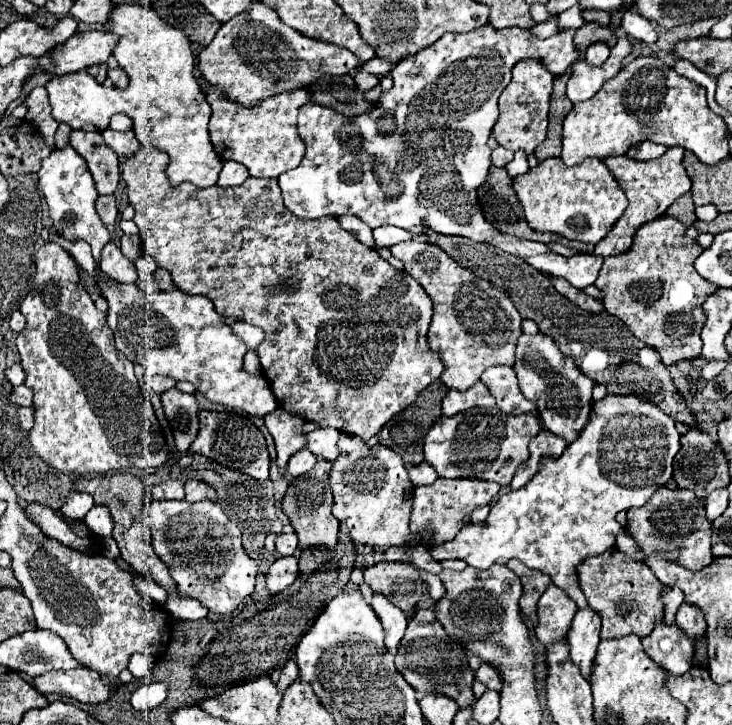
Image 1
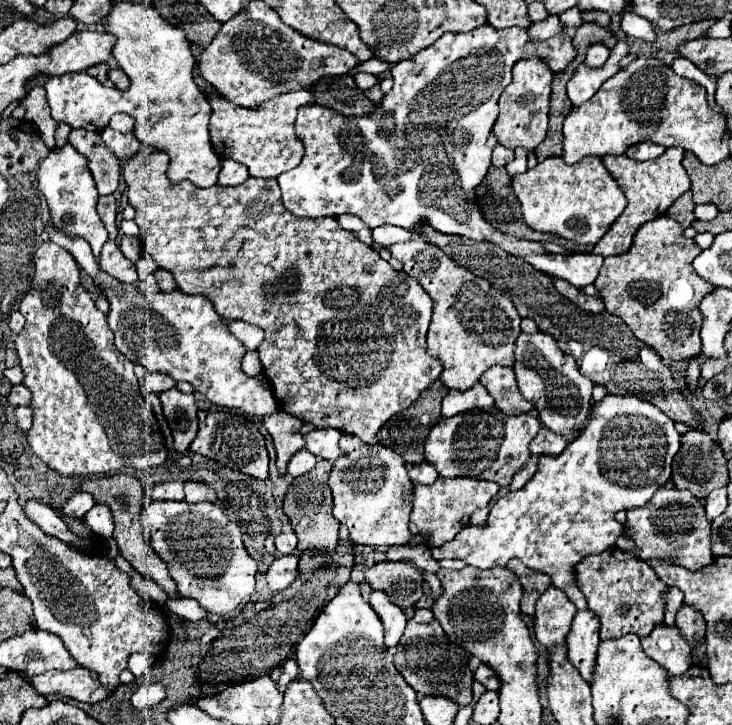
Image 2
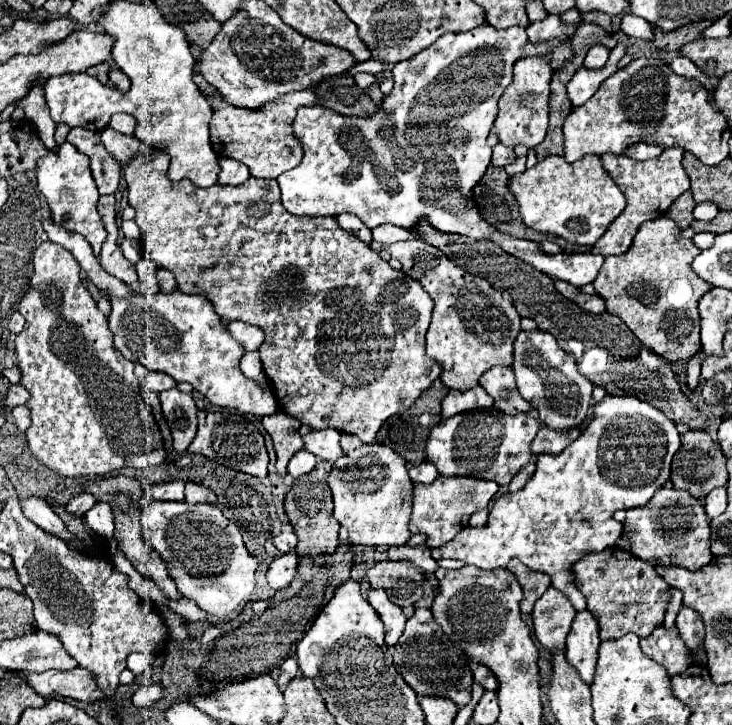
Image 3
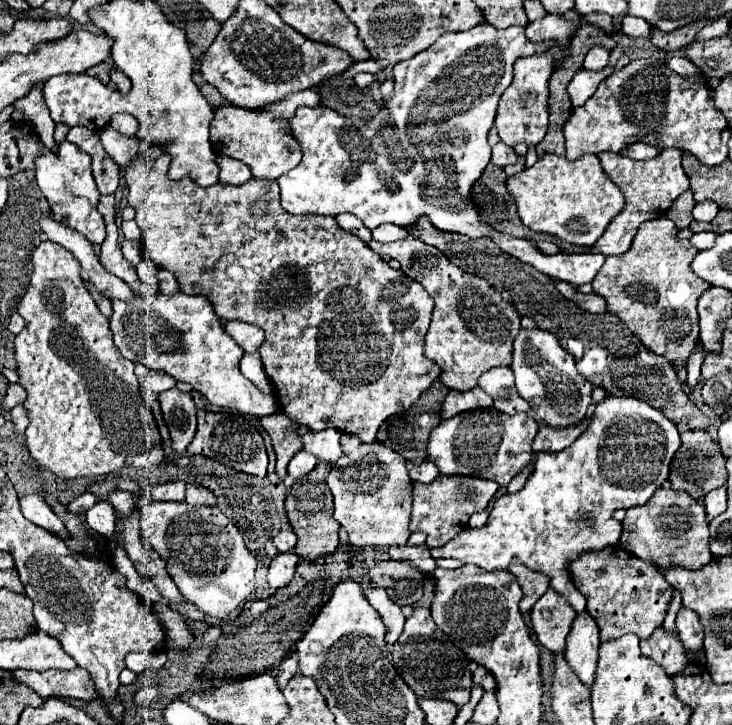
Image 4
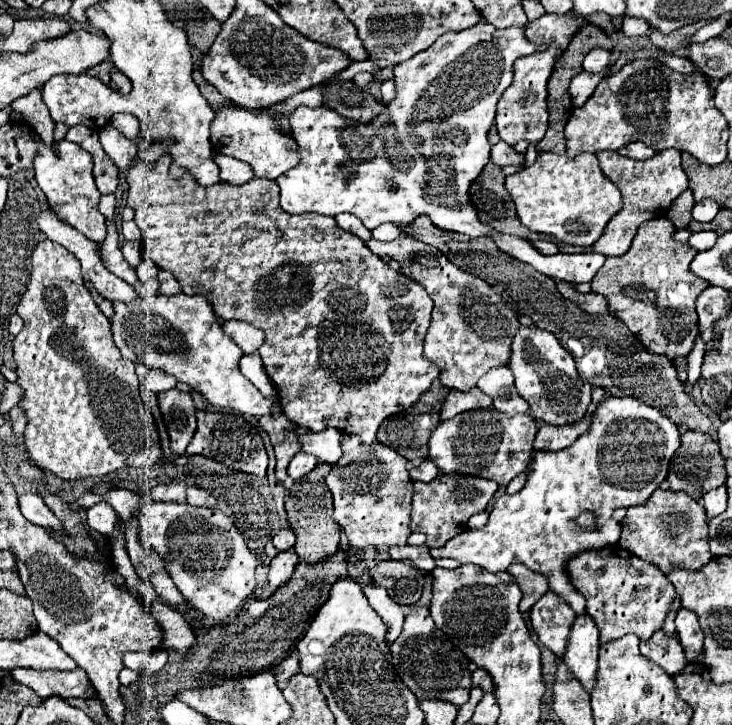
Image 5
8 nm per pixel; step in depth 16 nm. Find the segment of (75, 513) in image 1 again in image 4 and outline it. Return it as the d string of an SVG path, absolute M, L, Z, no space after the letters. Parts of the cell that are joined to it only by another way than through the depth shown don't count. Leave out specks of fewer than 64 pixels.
M84 492L84 494L80 494L80 496L76 496L66 508L68 508L68 512L74 512L74 514L84 514L84 512L88 512L94 504L98 502L98 498L94 496L94 494L90 494L90 492Z

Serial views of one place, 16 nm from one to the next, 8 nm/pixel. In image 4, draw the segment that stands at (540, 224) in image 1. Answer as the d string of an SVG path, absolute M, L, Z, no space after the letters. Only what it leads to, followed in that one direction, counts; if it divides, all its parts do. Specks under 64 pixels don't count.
M548 154L532 168L510 176L508 190L518 204L524 226L578 246L592 246L604 234L610 220L624 208L620 188L606 176L594 154L586 154L576 162L568 162L558 154Z

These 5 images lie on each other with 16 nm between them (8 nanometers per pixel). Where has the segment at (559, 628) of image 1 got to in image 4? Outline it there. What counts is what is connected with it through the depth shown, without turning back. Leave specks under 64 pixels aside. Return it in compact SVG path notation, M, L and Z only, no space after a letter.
M548 588L532 610L532 624L538 642L552 652L564 652L574 616L576 612L570 608L568 600L564 600L564 596L560 596L556 590Z

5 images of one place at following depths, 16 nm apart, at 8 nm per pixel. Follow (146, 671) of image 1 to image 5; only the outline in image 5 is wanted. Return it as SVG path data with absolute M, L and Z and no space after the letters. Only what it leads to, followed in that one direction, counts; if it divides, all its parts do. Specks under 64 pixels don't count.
M128 652L124 656L124 664L126 668L130 670L136 670L136 672L142 672L144 670L144 660L146 660L148 654L140 654L140 652Z

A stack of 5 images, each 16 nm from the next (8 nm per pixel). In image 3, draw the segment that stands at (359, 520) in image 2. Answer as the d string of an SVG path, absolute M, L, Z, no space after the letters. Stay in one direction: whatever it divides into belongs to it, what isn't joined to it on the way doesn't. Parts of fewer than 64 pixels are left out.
M342 434L340 438L342 456L334 462L328 476L328 486L334 494L334 518L348 528L350 542L354 546L402 546L410 540L412 532L408 530L410 510L412 510L412 480L406 470L406 462L400 454L384 444L364 444L352 434Z

